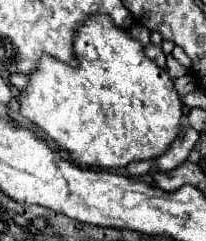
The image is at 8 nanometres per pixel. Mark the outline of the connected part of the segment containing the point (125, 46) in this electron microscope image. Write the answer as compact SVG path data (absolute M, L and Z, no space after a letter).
M90 16L78 28L76 58L80 66L42 56L42 64L28 76L30 84L20 94L20 114L46 132L70 158L88 168L118 170L136 160L152 160L168 152L182 128L182 100L166 70L158 68L144 54L144 48L126 30L112 24L110 16Z

